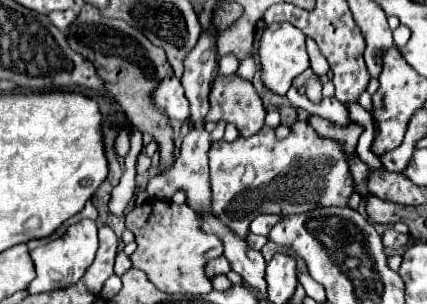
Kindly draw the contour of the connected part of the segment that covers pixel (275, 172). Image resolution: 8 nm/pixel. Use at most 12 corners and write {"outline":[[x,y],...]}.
{"outline":[[296,121],[212,141],[210,211],[246,239],[262,213],[344,207],[336,141]]}

